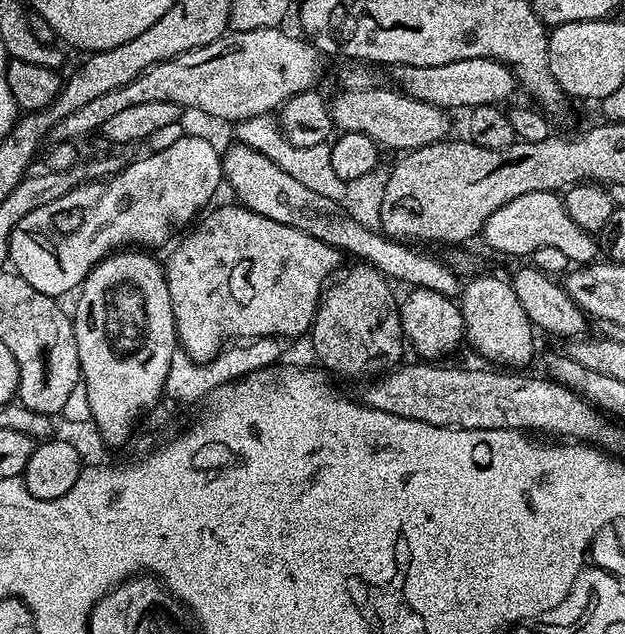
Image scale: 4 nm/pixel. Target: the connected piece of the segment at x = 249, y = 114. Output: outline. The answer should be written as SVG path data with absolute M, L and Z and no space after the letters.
M282 27L228 31L227 35L217 38L217 42L209 42L209 46L177 54L177 58L169 58L145 70L145 74L133 78L129 86L117 86L117 90L100 94L93 102L81 106L81 110L73 110L73 114L61 118L50 130L50 143L79 142L90 132L98 133L120 110L141 102L173 102L181 110L205 110L205 114L216 121L242 122L274 113L289 97L312 91L318 85L315 83L323 72L324 63L314 43L283 31Z

